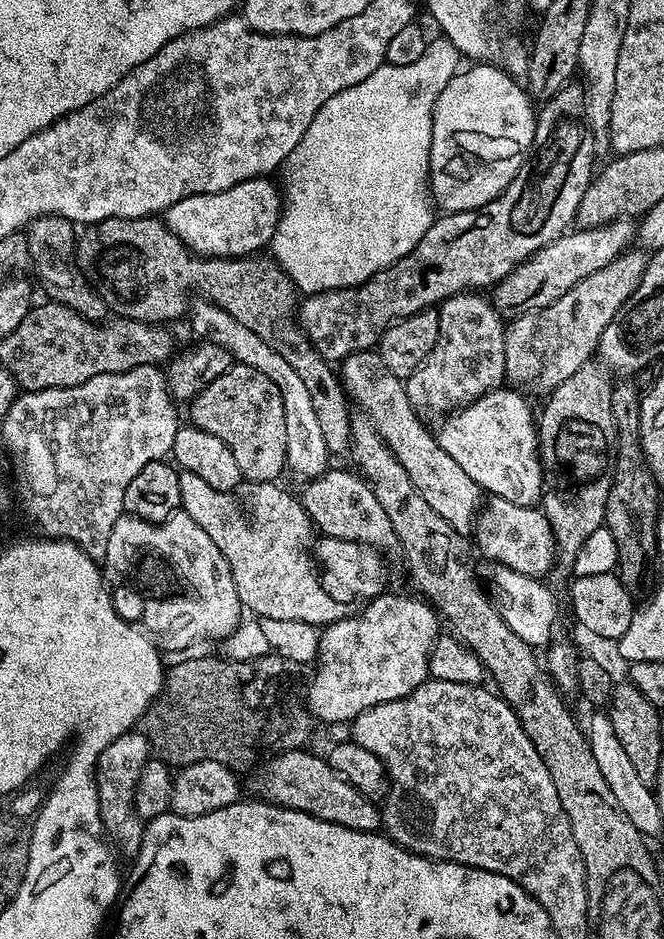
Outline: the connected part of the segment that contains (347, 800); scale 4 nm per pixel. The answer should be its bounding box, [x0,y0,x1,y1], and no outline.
[255,750,381,832]

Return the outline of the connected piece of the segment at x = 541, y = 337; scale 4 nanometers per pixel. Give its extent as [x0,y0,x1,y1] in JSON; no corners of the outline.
[504,250,645,394]

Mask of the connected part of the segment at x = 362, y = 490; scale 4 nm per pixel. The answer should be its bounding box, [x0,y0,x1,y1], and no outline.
[302,468,398,550]

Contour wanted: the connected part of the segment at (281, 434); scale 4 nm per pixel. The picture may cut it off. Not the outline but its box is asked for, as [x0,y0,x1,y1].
[190,363,288,482]

